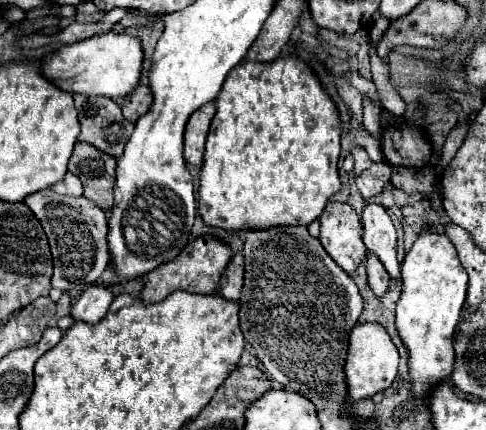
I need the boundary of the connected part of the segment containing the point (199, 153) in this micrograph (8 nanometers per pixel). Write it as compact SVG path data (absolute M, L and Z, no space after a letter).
M214 102L204 104L202 108L198 108L188 124L186 124L186 132L184 132L184 158L186 162L194 164L194 166L202 166L204 162L204 142L206 142L206 134L214 116Z

